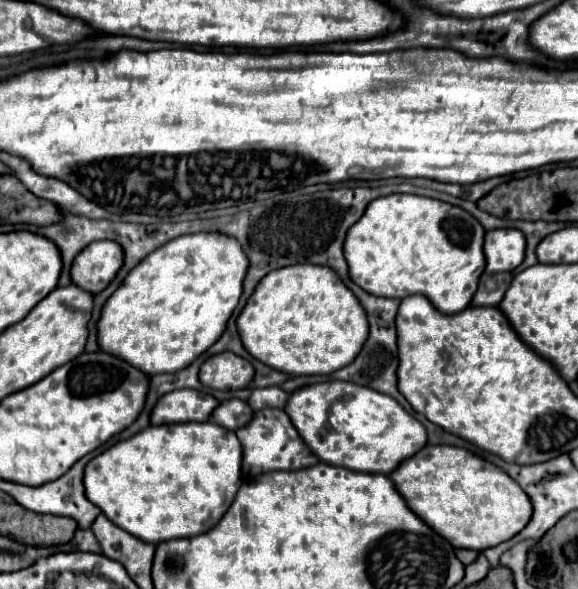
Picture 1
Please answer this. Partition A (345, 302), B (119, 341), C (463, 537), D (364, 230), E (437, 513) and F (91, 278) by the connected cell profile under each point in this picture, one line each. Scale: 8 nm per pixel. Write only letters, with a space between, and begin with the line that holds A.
A
B
C E
D
F

